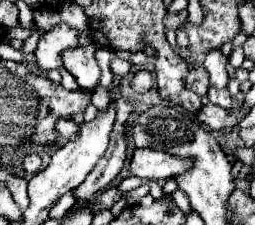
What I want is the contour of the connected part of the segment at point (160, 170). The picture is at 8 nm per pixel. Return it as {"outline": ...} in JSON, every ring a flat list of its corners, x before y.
{"outline":[[136,149,130,173,144,179,174,179,192,169,192,159,180,159,156,149]]}

